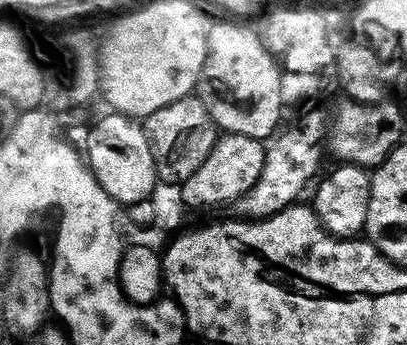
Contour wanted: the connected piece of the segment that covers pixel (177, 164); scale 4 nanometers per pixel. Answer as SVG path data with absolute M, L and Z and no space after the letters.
M193 93L185 95L179 101L171 101L171 105L163 105L163 109L155 109L155 113L145 116L143 126L153 154L157 177L162 184L183 185L187 177L191 177L191 173L195 173L195 169L207 161L207 153L211 153L219 134L211 113L207 113L201 98Z

